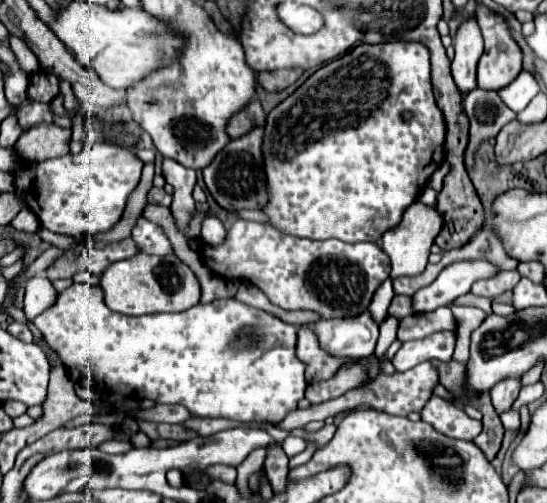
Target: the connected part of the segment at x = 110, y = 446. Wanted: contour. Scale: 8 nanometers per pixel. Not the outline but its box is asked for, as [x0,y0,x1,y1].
[99,439,132,454]

